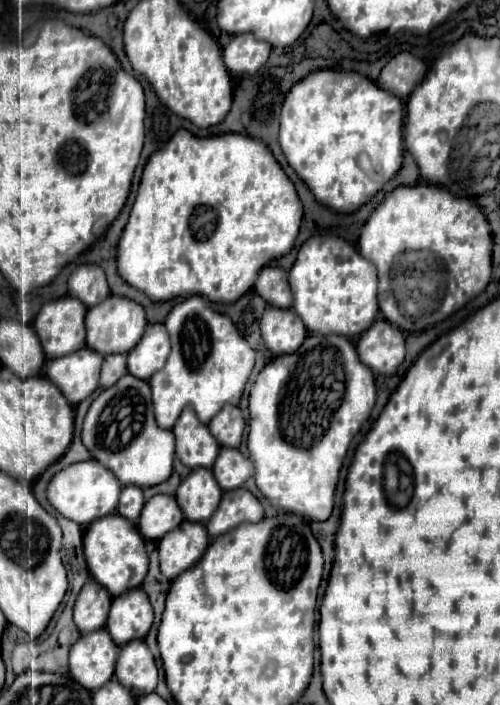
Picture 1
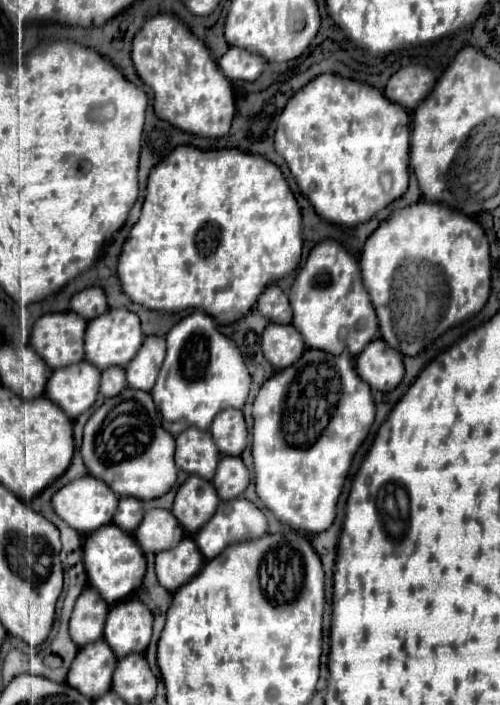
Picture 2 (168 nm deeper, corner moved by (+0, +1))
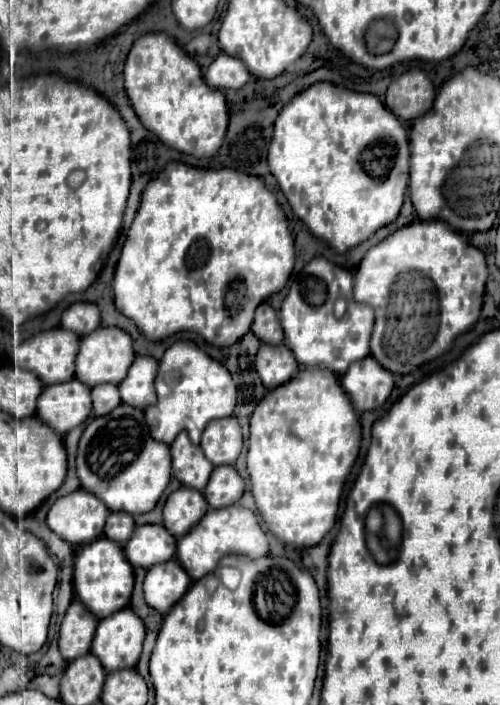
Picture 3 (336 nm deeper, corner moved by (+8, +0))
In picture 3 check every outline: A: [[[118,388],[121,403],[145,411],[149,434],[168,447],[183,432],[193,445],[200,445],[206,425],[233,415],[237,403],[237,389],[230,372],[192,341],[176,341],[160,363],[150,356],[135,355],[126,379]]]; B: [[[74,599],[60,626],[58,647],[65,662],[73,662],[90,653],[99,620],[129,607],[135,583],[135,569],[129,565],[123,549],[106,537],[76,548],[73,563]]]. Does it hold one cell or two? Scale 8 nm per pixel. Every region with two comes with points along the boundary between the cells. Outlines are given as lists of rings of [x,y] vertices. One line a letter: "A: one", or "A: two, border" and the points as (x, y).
A: two, border (159, 363), (157, 376), (154, 381), (156, 401), (144, 410)
B: two, border (74, 598), (87, 609), (98, 621)

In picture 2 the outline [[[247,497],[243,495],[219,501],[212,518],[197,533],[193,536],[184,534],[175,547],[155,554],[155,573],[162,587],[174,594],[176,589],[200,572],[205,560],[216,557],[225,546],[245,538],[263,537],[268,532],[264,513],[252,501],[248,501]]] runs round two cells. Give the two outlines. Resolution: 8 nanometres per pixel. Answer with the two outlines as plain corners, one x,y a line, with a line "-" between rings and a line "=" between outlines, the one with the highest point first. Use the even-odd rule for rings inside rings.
243,495
219,501
212,518
193,535
194,542
199,546
205,560
216,557
225,546
233,542
242,541
245,538
263,537
268,532
269,527
266,527
264,513
252,501
248,501
247,497
=
184,534
175,547
155,554
155,573
160,585
174,594
176,589
200,572
204,562
203,553
193,536

